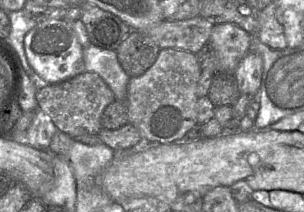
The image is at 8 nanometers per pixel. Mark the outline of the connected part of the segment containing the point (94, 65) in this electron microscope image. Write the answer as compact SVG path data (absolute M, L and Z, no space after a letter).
M91 44L83 48L83 61L85 71L98 74L112 90L116 100L126 102L130 77L120 65L115 51Z

